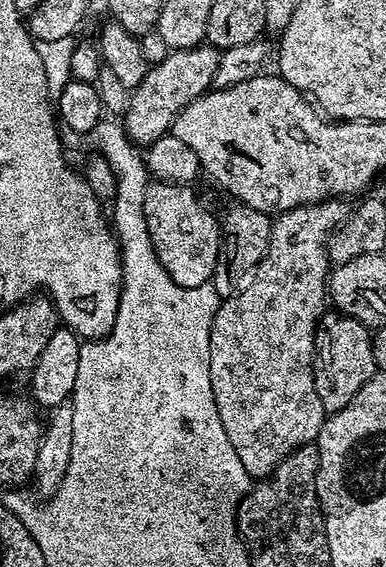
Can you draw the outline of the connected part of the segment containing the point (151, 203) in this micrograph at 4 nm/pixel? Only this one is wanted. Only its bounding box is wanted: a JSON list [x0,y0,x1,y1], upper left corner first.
[143,183,221,288]

